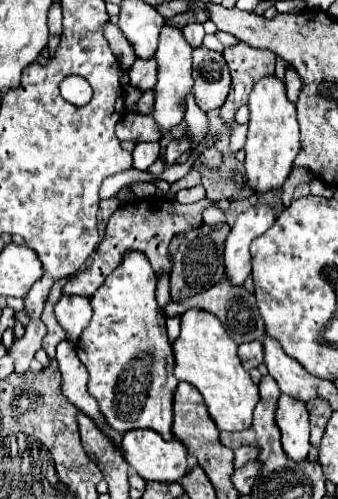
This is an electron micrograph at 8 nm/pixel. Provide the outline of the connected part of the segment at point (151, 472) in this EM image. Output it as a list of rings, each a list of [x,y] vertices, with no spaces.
[[[131,429],[123,435],[121,441],[125,461],[137,471],[139,477],[145,481],[161,481],[161,483],[173,483],[179,481],[187,471],[187,449],[177,441],[165,441],[159,433],[151,429]]]

